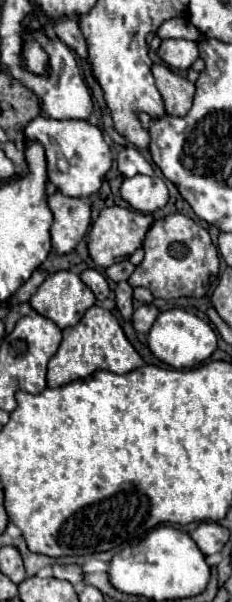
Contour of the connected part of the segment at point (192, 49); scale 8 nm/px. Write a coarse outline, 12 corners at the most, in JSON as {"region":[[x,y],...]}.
{"region":[[164,39],[158,55],[174,69],[190,69],[198,45]]}

